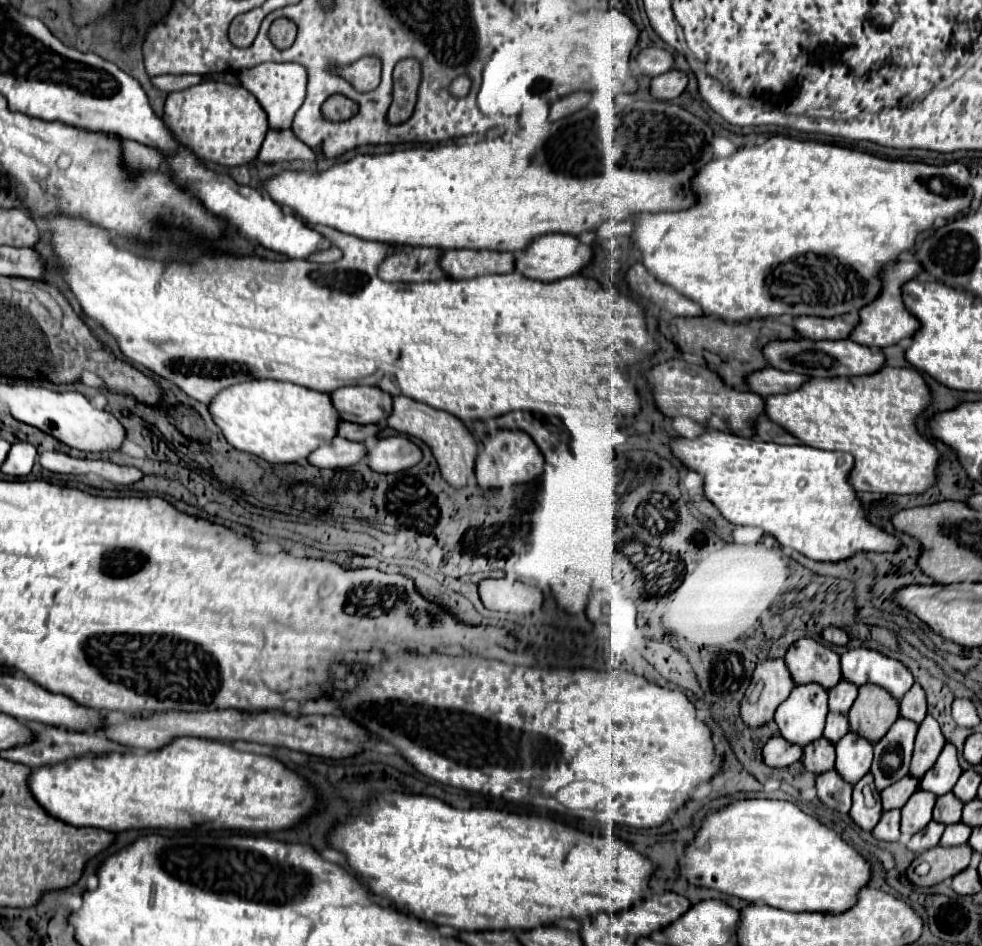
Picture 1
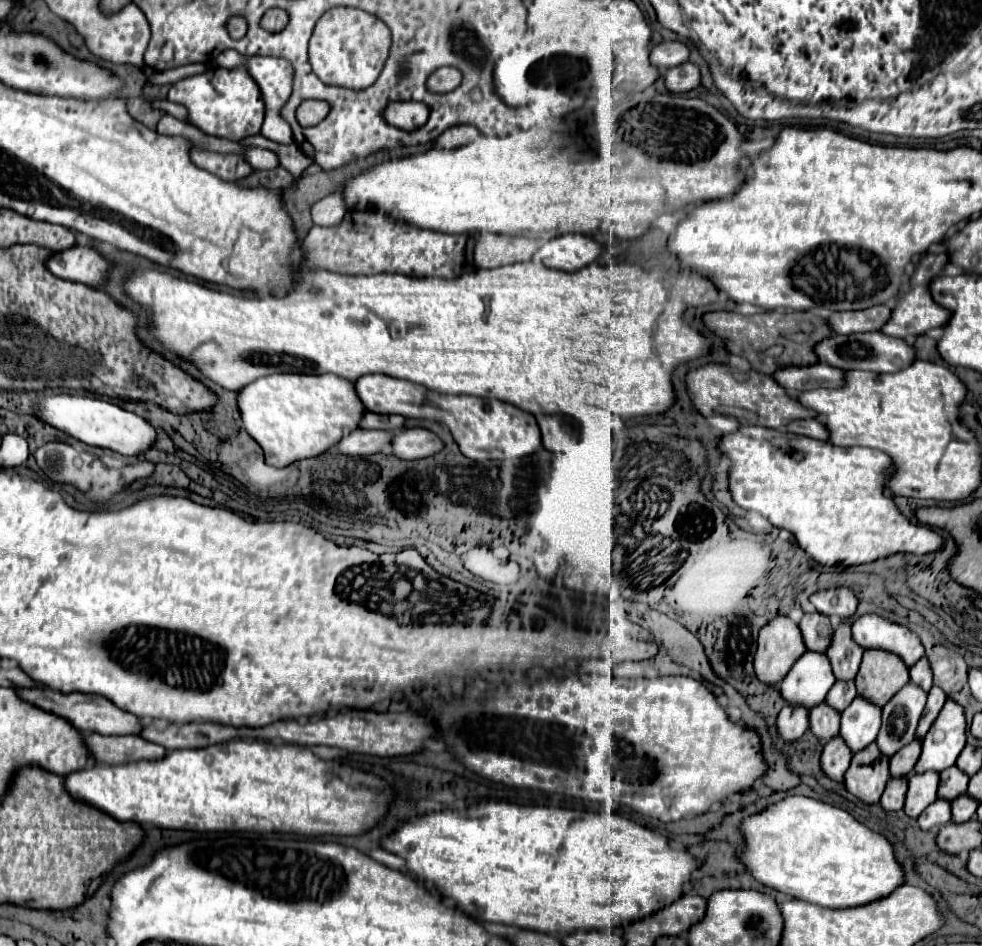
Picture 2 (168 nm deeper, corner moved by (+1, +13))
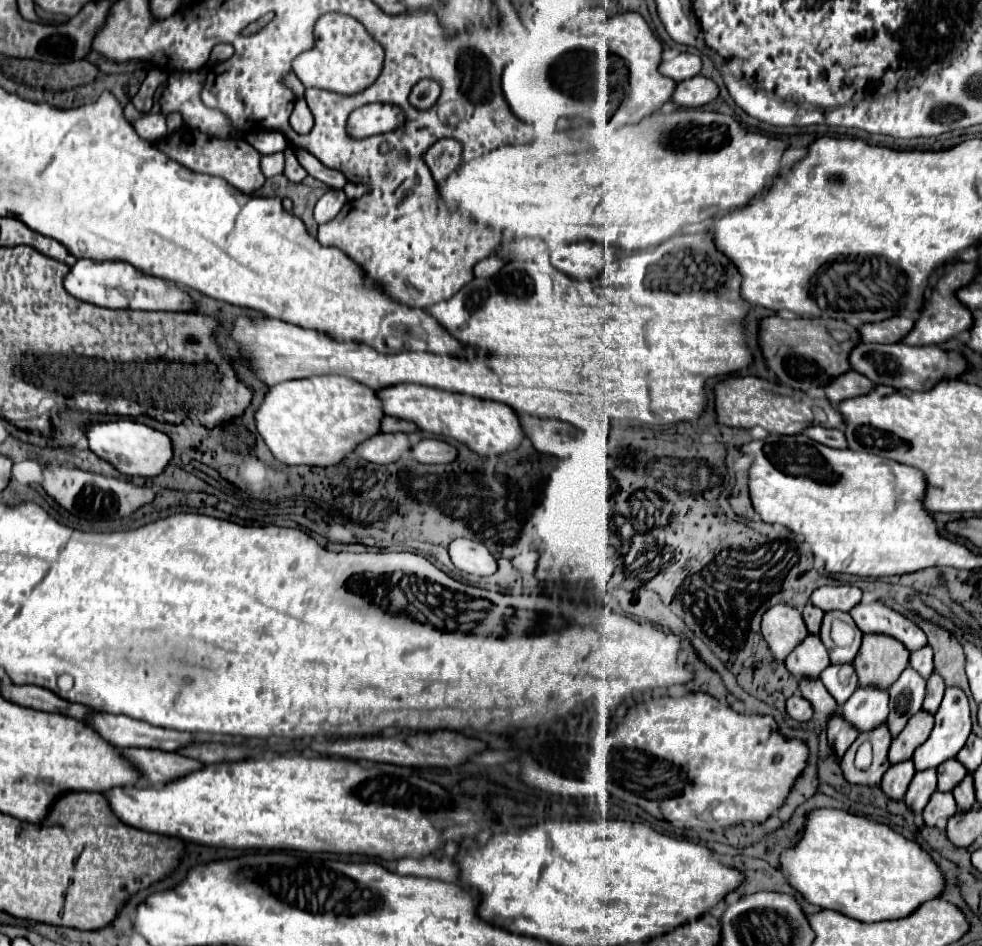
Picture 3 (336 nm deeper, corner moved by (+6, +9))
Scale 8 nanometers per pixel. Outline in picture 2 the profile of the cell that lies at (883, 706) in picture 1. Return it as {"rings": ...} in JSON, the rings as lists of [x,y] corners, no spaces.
{"rings":[[[870,649],[862,657],[860,671],[856,675],[856,689],[866,701],[884,707],[908,681],[908,667],[900,657]]]}

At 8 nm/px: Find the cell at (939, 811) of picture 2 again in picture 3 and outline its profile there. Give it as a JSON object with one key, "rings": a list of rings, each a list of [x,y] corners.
{"rings":[[[935,791],[927,803],[927,807],[923,809],[923,819],[929,827],[933,827],[939,819],[949,819],[953,817],[953,813],[957,813],[957,805],[955,805],[955,799],[953,799],[953,793],[947,791],[947,793],[941,793],[941,791]]]}

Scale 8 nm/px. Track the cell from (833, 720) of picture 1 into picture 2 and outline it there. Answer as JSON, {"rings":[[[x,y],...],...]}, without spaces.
{"rings":[[[836,681],[834,687],[828,691],[828,697],[826,697],[826,703],[832,705],[832,709],[836,709],[838,713],[842,713],[856,697],[856,687],[854,687],[854,681]]]}

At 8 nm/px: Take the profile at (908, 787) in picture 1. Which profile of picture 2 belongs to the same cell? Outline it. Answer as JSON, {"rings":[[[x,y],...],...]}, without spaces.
{"rings":[[[912,741],[890,759],[890,777],[908,777],[914,773],[914,765],[920,757],[920,741]]]}

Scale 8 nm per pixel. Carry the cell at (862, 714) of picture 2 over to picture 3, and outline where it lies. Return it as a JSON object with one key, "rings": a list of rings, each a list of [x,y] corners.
{"rings":[[[857,687],[845,705],[841,705],[843,717],[859,731],[873,729],[887,719],[889,713],[889,689],[881,687]]]}

